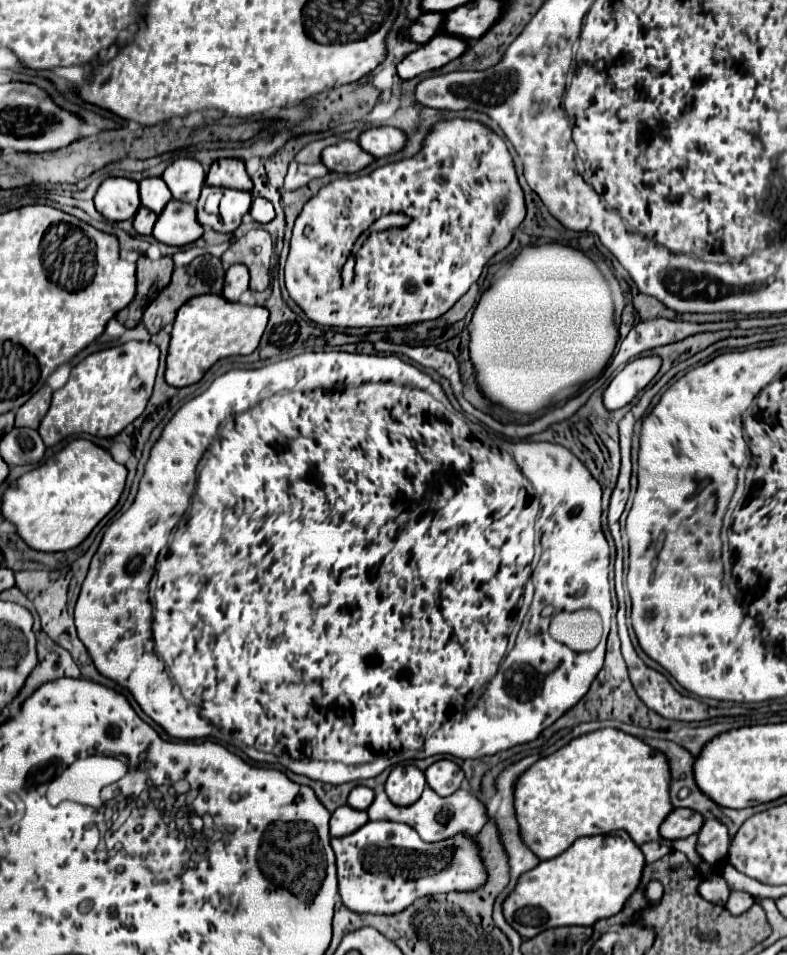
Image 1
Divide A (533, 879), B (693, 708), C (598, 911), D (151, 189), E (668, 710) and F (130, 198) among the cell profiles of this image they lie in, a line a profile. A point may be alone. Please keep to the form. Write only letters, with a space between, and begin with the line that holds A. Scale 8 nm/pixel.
A C
B E
D
F

